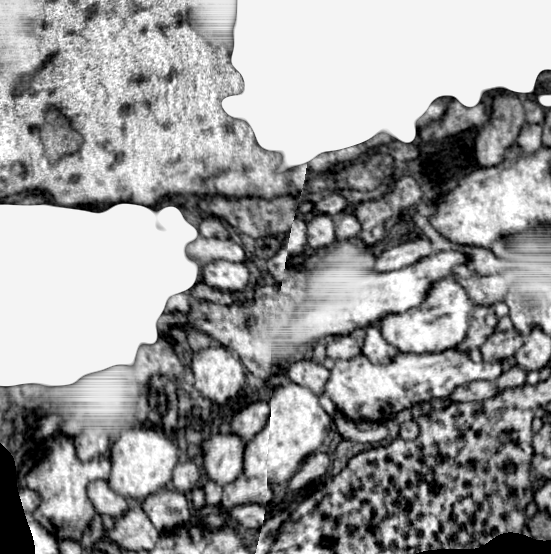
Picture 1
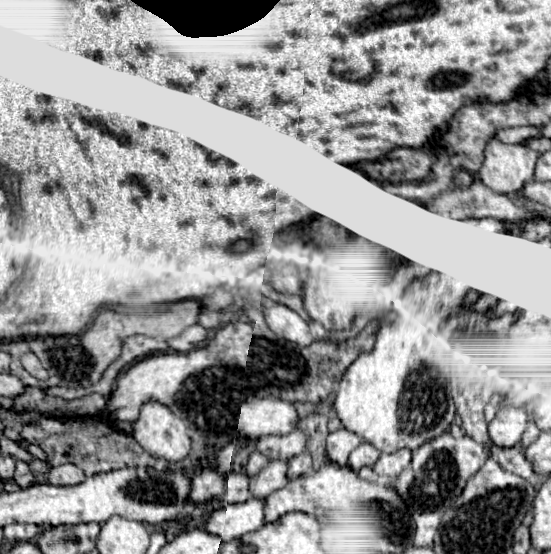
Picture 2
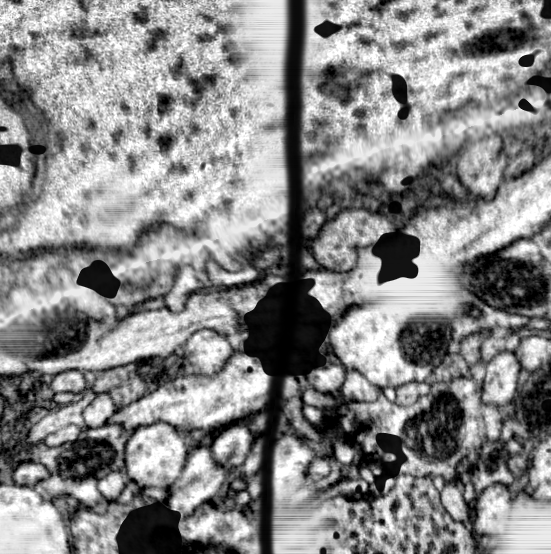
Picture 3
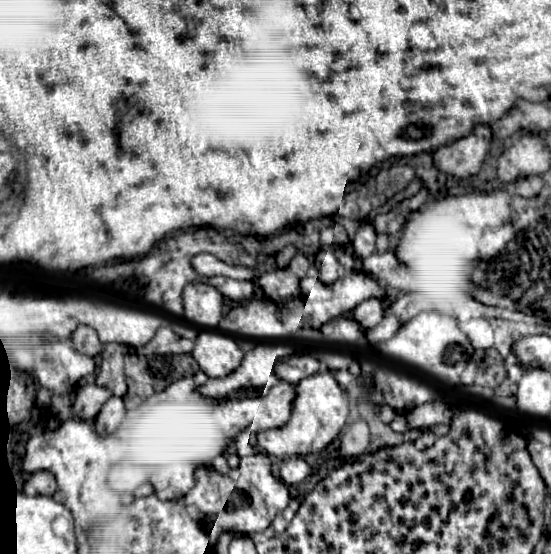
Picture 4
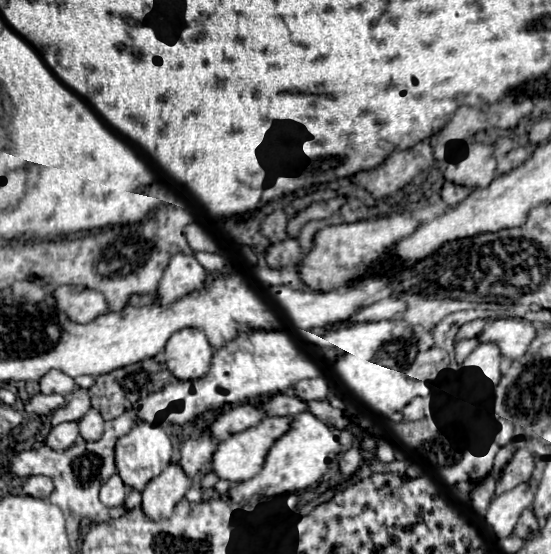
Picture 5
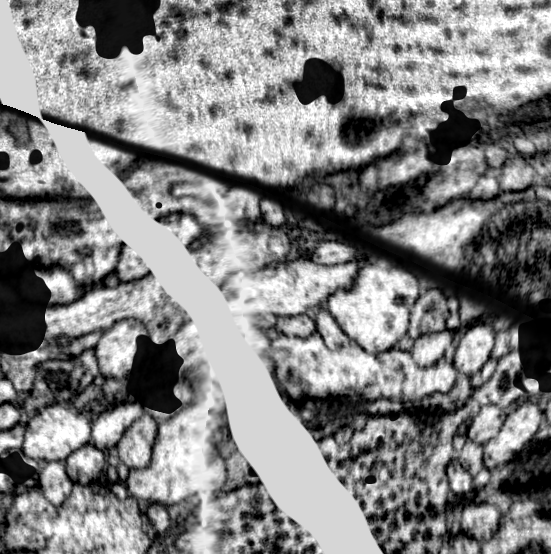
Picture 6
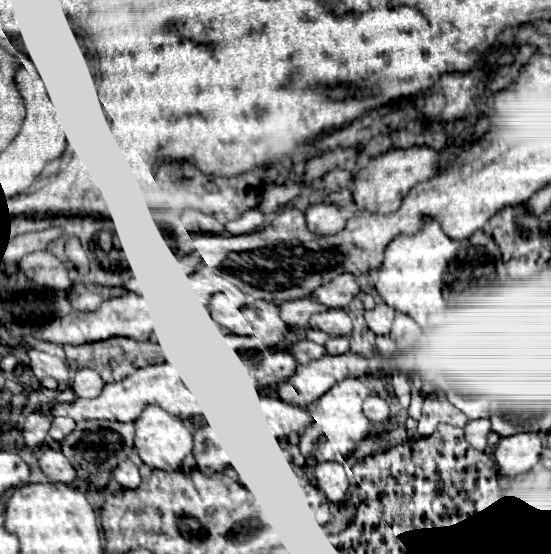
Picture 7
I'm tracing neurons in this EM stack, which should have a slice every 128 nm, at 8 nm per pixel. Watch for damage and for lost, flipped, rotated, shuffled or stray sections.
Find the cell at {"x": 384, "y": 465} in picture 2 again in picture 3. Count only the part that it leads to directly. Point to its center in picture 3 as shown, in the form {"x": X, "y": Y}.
{"x": 409, "y": 394}

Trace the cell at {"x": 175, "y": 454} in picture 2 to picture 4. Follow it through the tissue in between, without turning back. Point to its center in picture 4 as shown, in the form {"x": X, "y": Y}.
{"x": 216, "y": 353}

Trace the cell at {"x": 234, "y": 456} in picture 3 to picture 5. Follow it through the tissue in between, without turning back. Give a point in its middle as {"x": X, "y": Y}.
{"x": 197, "y": 453}

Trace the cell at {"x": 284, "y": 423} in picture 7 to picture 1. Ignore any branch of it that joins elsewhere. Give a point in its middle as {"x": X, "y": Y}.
{"x": 137, "y": 531}

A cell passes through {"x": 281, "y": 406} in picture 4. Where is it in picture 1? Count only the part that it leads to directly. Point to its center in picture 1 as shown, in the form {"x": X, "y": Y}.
{"x": 225, "y": 455}

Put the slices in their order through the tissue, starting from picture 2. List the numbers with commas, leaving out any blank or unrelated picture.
2, 7, 3, 5, 4, 6, 1

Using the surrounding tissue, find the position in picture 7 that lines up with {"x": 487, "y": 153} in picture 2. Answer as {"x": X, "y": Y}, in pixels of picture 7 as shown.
{"x": 526, "y": 67}

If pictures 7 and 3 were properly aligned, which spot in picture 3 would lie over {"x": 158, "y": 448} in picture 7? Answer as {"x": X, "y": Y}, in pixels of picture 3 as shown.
{"x": 153, "y": 465}

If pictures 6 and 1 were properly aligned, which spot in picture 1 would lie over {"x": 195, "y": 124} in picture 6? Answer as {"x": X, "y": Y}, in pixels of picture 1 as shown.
{"x": 229, "y": 144}

